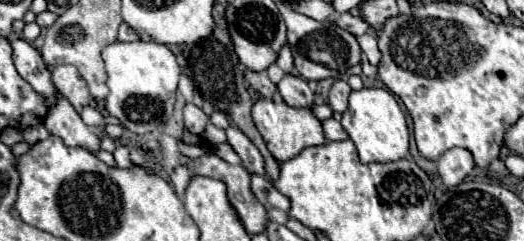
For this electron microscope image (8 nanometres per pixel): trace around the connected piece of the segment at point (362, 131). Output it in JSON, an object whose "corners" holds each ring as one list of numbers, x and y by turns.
{"corners":[[363,88,351,92,349,110,343,116,349,138,355,142,361,162,393,162,407,156,409,150,409,128,405,114,395,96,385,88]]}

